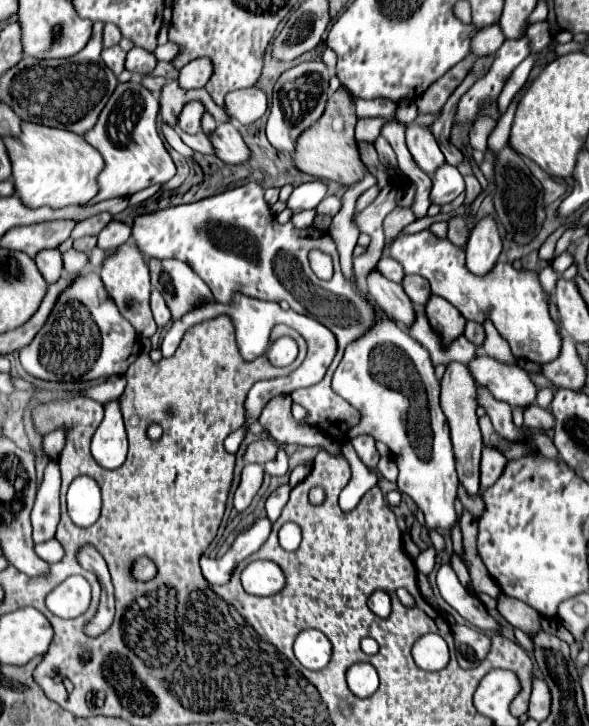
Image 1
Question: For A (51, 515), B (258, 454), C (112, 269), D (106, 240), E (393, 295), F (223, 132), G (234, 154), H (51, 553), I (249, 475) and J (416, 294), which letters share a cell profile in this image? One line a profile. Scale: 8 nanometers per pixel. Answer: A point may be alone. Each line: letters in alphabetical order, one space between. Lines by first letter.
A
B
C
D
E
F G
H
I
J

